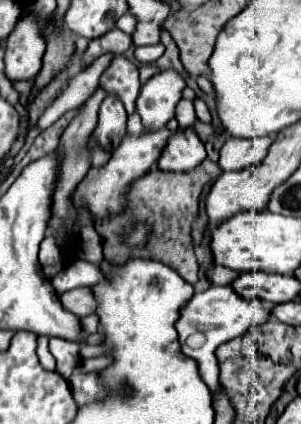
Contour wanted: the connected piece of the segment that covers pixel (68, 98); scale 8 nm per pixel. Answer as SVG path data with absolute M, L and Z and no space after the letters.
M102 55L98 57L98 61L94 61L90 67L86 67L84 71L80 71L70 85L64 89L64 93L44 111L44 115L38 121L40 129L50 127L58 117L62 117L66 111L70 109L80 109L98 89L98 79L102 75L102 71L108 67L110 59L114 55Z

